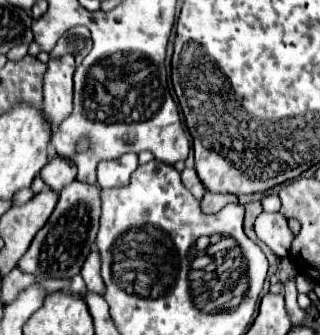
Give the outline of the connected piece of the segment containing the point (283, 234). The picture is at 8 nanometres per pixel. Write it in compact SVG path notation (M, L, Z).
M261 213L255 221L255 233L277 257L289 255L293 235L291 235L291 231L287 227L287 219L283 215Z

